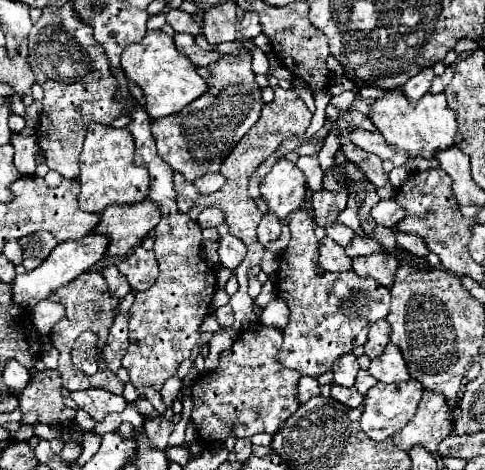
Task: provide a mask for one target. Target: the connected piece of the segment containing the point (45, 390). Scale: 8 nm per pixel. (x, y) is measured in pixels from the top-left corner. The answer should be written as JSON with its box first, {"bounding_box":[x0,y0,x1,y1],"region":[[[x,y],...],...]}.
{"bounding_box":[19,368,75,430],"region":[[[51,368],[35,372],[31,376],[31,382],[19,394],[19,408],[23,412],[23,418],[21,418],[23,424],[47,424],[47,426],[55,426],[55,428],[65,430],[75,422],[75,410],[71,410],[63,404],[61,376],[57,370],[51,370]]]}

